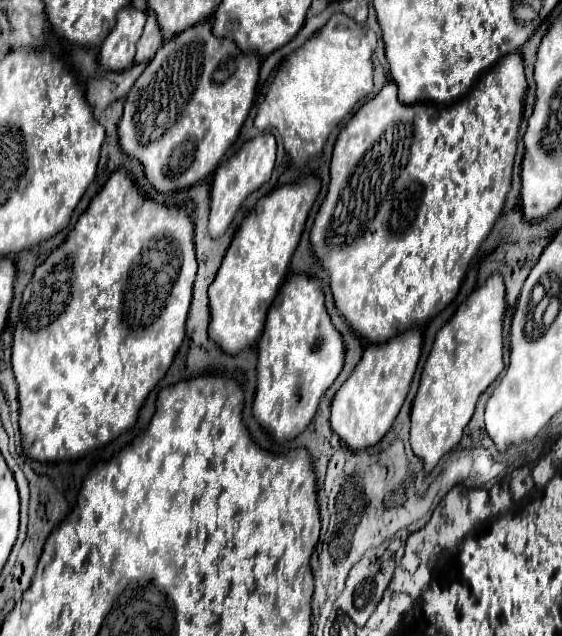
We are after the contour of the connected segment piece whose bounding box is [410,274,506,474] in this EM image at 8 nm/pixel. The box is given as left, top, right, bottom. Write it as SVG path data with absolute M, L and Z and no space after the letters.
M492 274L488 282L476 288L466 302L456 310L448 324L444 324L434 340L432 352L426 360L418 394L412 404L410 444L418 458L424 462L426 474L438 460L454 448L466 424L474 414L480 394L494 382L504 368L502 364L502 318L506 310L504 282L500 274Z

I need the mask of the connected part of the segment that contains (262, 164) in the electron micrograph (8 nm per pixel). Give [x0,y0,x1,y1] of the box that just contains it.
[210,134,276,238]

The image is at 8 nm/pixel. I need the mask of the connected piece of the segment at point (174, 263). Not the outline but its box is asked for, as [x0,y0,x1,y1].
[12,170,196,460]

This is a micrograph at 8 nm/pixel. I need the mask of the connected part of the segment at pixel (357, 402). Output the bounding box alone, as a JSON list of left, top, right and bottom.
[330,330,422,450]

